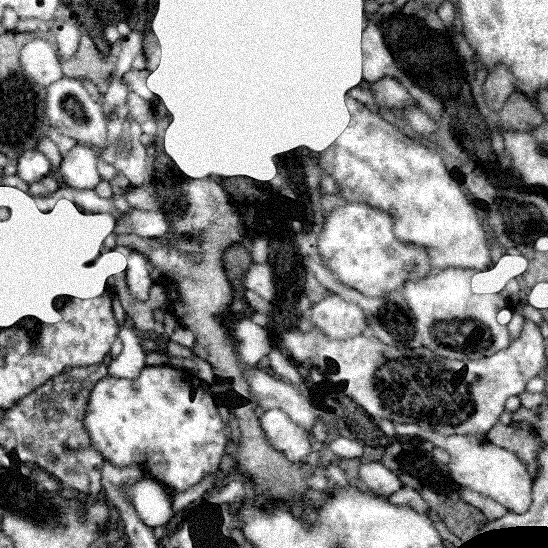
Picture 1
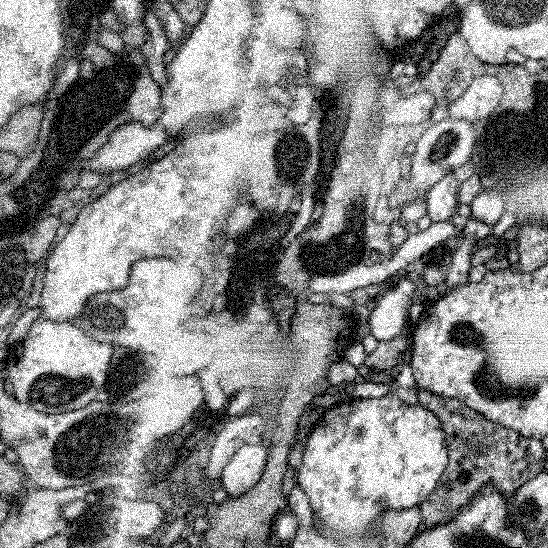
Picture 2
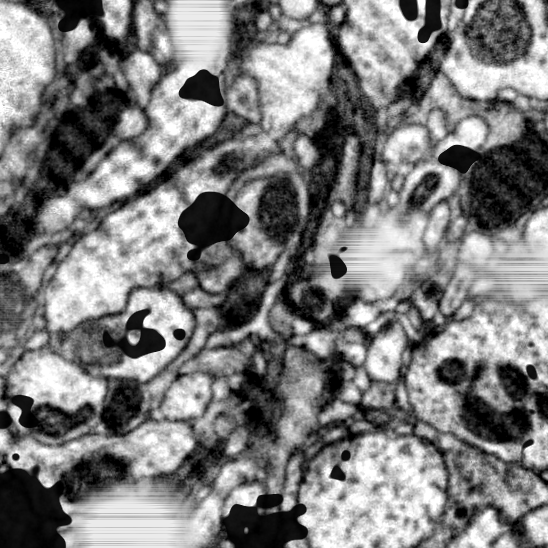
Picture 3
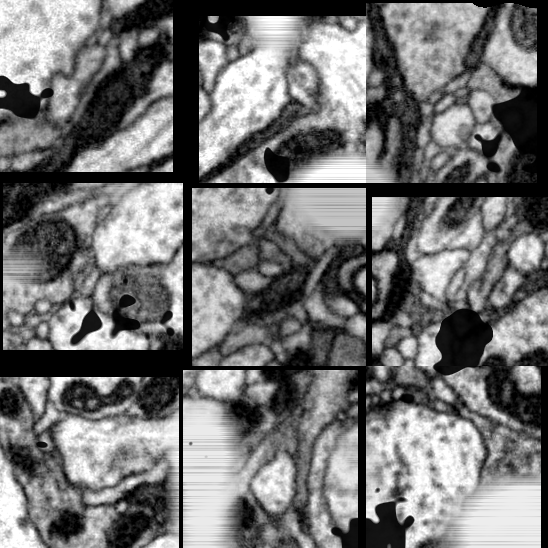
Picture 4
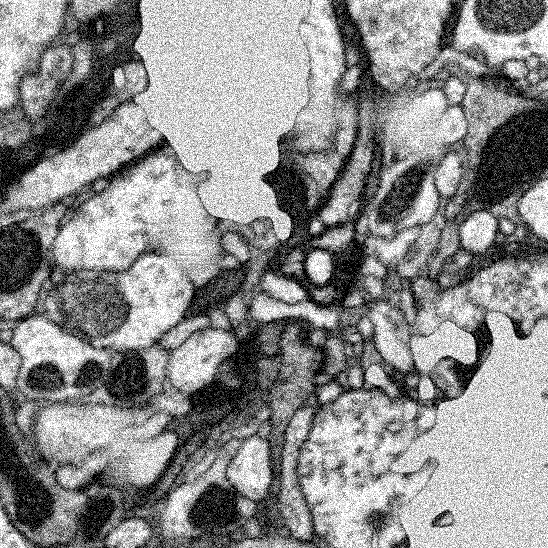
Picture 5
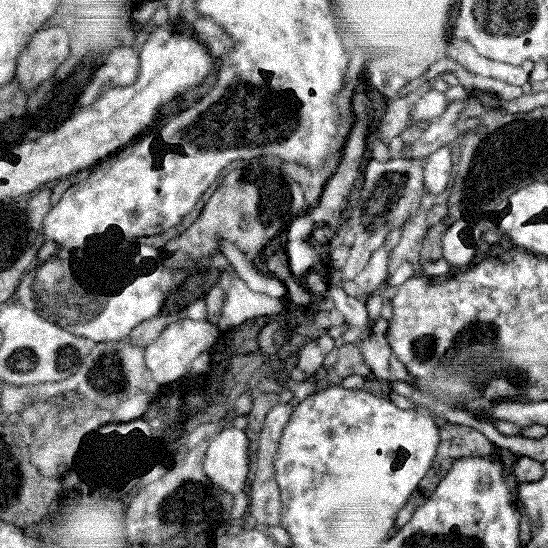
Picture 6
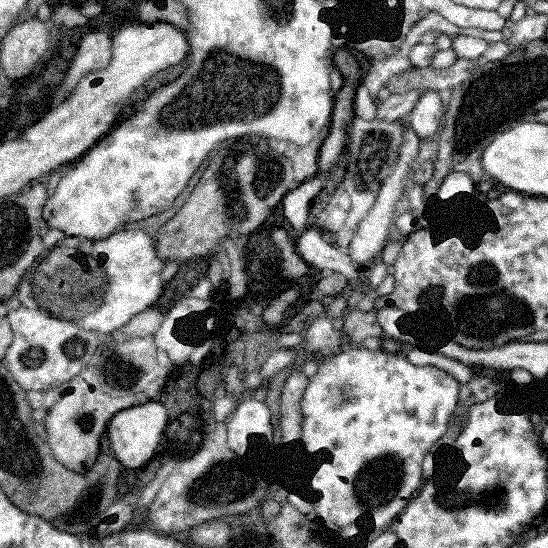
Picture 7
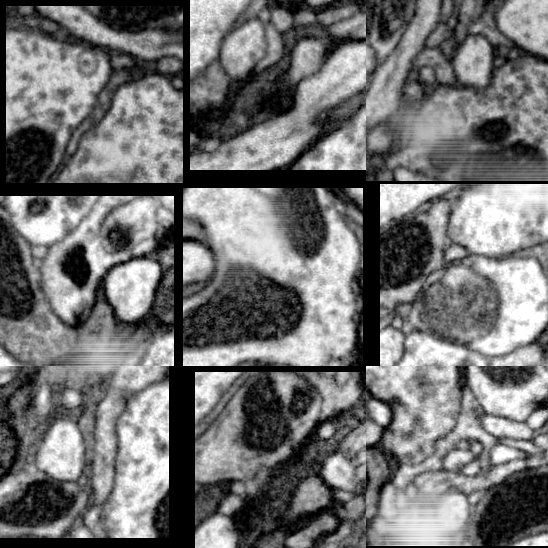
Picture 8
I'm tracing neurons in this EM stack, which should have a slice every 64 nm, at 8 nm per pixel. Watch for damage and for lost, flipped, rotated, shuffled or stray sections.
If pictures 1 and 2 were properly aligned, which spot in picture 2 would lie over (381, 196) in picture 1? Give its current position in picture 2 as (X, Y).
(139, 249)

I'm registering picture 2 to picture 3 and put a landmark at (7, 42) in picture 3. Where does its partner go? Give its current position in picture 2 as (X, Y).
(17, 10)

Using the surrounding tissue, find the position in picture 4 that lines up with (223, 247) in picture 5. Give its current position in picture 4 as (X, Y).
(271, 260)

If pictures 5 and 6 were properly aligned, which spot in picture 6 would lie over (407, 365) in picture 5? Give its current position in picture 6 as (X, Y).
(385, 367)

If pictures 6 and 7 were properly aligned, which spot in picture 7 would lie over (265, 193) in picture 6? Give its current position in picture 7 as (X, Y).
(257, 165)

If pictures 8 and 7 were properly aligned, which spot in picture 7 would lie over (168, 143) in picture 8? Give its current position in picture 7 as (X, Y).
(524, 455)

